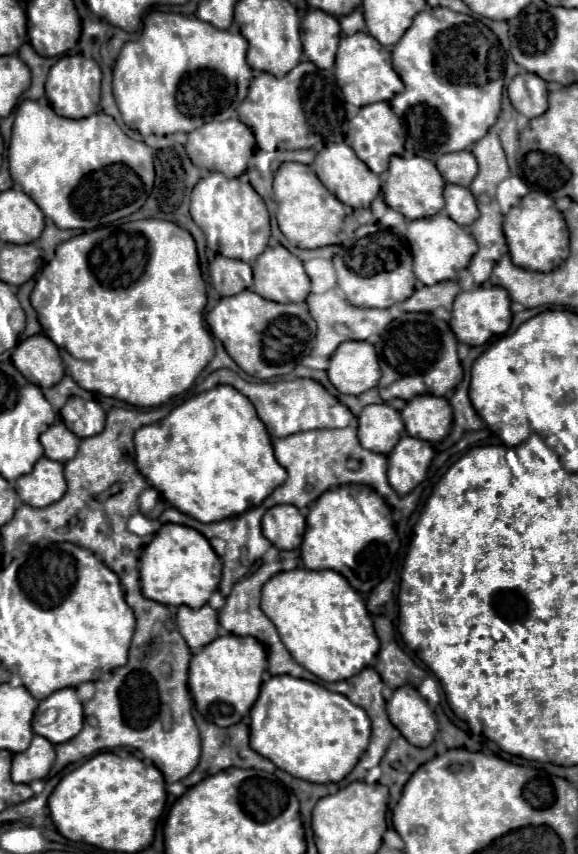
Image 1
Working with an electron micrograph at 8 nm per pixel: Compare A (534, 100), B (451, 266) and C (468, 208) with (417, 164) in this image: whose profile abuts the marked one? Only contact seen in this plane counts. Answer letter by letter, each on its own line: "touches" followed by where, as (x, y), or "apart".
A: apart
B: touches (426, 216)
C: touches (443, 197)

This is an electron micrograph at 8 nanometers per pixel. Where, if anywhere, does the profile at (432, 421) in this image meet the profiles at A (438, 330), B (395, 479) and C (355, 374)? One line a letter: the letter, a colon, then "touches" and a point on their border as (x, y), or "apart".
A: touches (427, 393)
B: touches (418, 438)
C: apart

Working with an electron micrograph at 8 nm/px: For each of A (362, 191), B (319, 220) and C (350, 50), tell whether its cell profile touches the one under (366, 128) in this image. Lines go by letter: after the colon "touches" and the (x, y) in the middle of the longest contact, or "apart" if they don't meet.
A: touches (363, 162)
B: apart
C: touches (375, 102)

